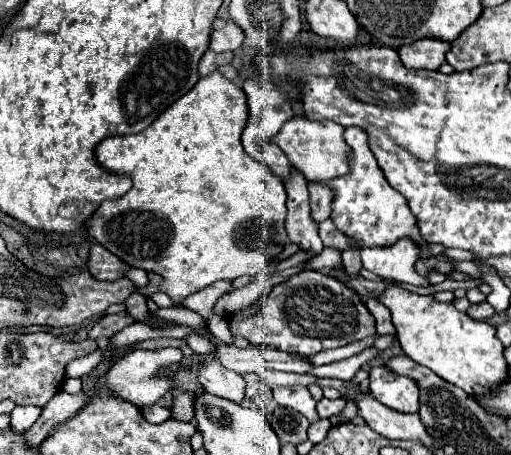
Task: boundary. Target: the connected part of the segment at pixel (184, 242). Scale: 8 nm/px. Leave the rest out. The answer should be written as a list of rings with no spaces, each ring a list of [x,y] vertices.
[[[214,71],[214,73],[202,77],[184,97],[174,101],[172,107],[162,111],[160,117],[156,117],[156,121],[152,121],[150,127],[146,127],[144,131],[140,131],[136,135],[106,137],[94,149],[96,151],[94,155],[96,155],[96,161],[100,161],[100,167],[104,167],[106,171],[116,173],[116,175],[118,173],[120,175],[130,175],[132,189],[128,193],[124,193],[122,197],[118,197],[118,199],[104,201],[94,211],[94,217],[90,217],[86,221],[88,235],[92,239],[96,239],[104,249],[114,253],[126,265],[136,267],[136,269],[144,269],[148,273],[158,273],[162,277],[162,283],[164,283],[164,285],[158,287],[158,291],[166,293],[174,301],[174,307],[180,307],[182,301],[188,295],[212,285],[216,281],[232,281],[232,279],[242,277],[242,275],[256,275],[256,273],[264,271],[268,261],[272,261],[284,249],[284,245],[288,243],[288,235],[286,235],[286,229],[284,229],[284,219],[286,219],[286,189],[284,189],[284,183],[278,177],[272,177],[272,173],[266,165],[258,163],[256,159],[252,159],[244,153],[240,135],[242,135],[242,129],[244,129],[246,121],[248,121],[248,105],[246,105],[244,91],[240,87],[236,87],[232,81],[228,81],[226,77],[222,77],[218,71]]]

